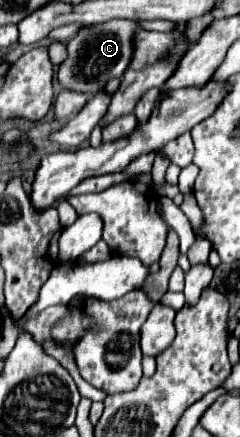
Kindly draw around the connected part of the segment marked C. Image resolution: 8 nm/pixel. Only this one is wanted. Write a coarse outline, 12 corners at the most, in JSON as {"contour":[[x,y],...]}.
{"contour":[[136,21],[78,31],[60,65],[60,85],[98,93],[122,77]]}

